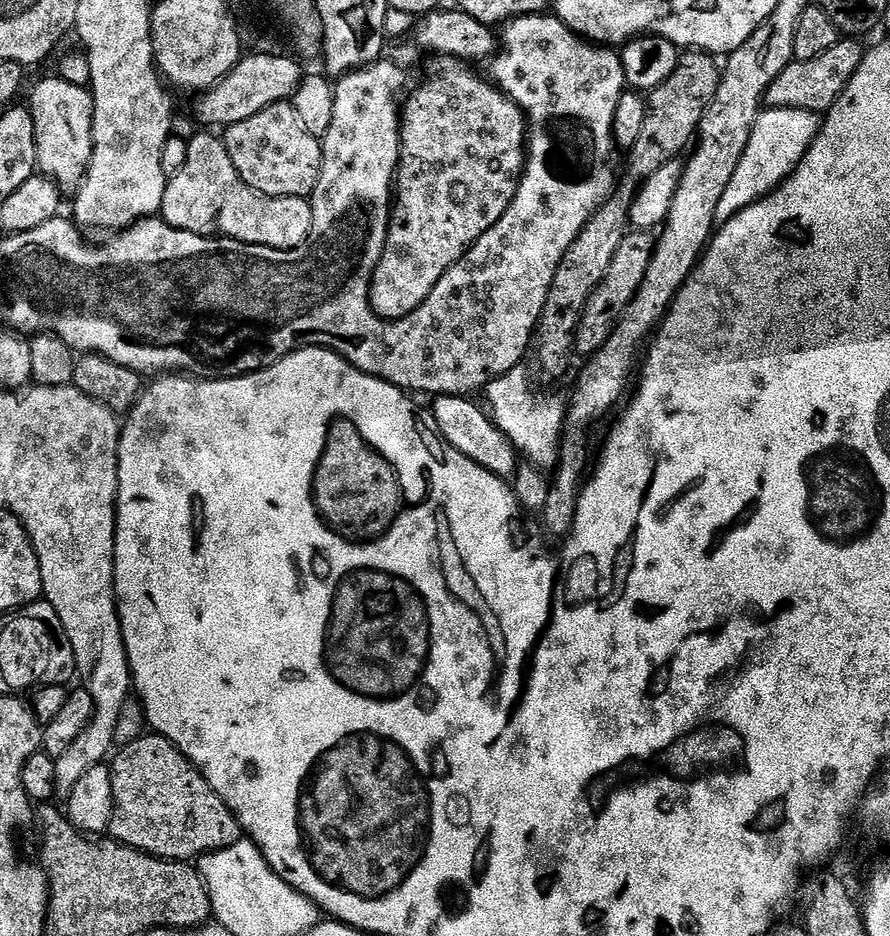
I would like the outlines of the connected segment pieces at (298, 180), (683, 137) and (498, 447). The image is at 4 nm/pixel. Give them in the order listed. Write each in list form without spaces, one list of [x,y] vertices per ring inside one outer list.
[[[281,102],[258,110],[254,118],[246,118],[246,122],[234,122],[223,129],[222,139],[230,154],[230,162],[234,162],[234,170],[258,194],[274,198],[311,197],[318,186],[318,178],[322,170],[324,146],[321,137],[310,134],[302,122],[298,122],[298,114],[290,102]]]
[[[685,51],[674,74],[670,74],[670,78],[666,78],[666,82],[662,82],[657,88],[651,89],[646,100],[646,122],[642,126],[642,134],[638,134],[638,142],[634,142],[630,149],[629,156],[632,157],[628,160],[628,172],[636,182],[647,180],[650,174],[654,174],[654,170],[658,170],[666,162],[677,159],[681,155],[679,152],[693,143],[702,118],[711,106],[720,85],[722,68],[719,63],[716,65],[716,60],[715,55],[706,52]]]
[[[467,395],[435,397],[430,409],[430,416],[434,421],[436,431],[443,436],[447,444],[454,446],[454,450],[458,450],[462,454],[466,454],[466,458],[478,462],[478,466],[490,470],[498,477],[511,477],[518,467],[517,448],[508,439],[506,433],[496,428],[489,413],[483,407],[480,409],[472,400],[474,399]]]

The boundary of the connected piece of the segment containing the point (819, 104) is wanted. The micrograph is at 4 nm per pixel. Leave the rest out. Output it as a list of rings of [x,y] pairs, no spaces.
[[[842,38],[826,54],[809,60],[793,59],[792,63],[770,82],[770,86],[764,95],[764,104],[768,106],[798,106],[807,112],[817,114],[827,113],[834,106],[834,102],[846,90],[850,78],[858,70],[866,51],[865,45],[856,38]]]

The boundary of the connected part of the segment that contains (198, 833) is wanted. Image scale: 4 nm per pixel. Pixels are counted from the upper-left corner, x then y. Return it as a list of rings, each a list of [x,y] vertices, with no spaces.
[[[155,734],[137,736],[115,753],[110,767],[114,790],[110,836],[127,848],[137,848],[147,856],[157,856],[160,860],[192,862],[205,852],[229,848],[242,839],[242,829],[235,814],[206,782],[200,769],[195,768],[166,737]]]

